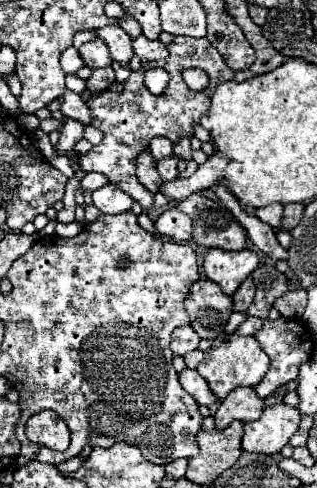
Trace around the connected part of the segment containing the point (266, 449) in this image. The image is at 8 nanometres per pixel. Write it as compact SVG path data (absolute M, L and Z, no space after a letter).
M287 404L265 408L259 420L243 424L243 450L269 456L279 454L289 438L299 430L299 420L301 414Z

